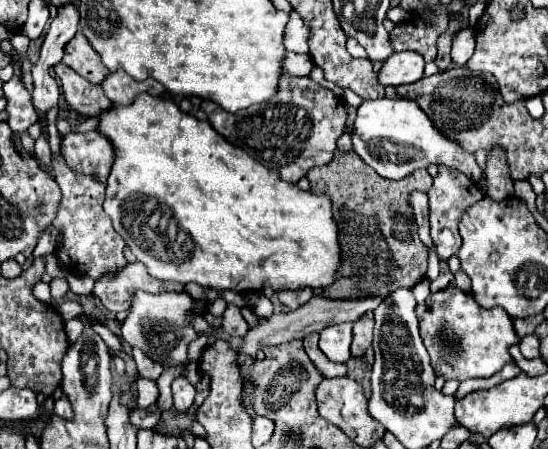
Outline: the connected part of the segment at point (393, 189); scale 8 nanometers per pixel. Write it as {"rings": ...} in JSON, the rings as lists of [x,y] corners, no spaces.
{"rings":[[[337,149],[337,151],[335,151],[335,157],[333,157],[333,161],[331,161],[329,165],[313,167],[313,169],[307,173],[307,177],[309,177],[309,181],[311,181],[311,191],[313,191],[313,193],[323,193],[323,195],[329,195],[329,197],[331,197],[335,221],[337,221],[337,225],[339,225],[339,243],[341,243],[341,247],[343,247],[343,265],[341,265],[341,269],[339,269],[339,277],[337,277],[335,285],[327,287],[327,289],[325,289],[323,293],[319,293],[319,295],[323,295],[323,297],[339,297],[339,299],[363,299],[363,297],[371,297],[371,295],[387,295],[387,293],[393,293],[397,287],[413,287],[415,283],[419,283],[419,281],[425,277],[429,253],[427,253],[427,247],[425,247],[425,245],[421,243],[421,239],[419,239],[417,225],[415,225],[415,219],[413,219],[413,211],[411,211],[411,205],[409,205],[409,195],[411,195],[415,189],[423,189],[425,193],[429,191],[433,179],[431,179],[431,175],[427,173],[427,169],[417,169],[417,171],[413,171],[411,175],[407,175],[405,179],[401,179],[401,181],[391,181],[391,179],[379,177],[369,165],[365,165],[365,163],[357,157],[355,151],[341,151],[341,149]]]}

